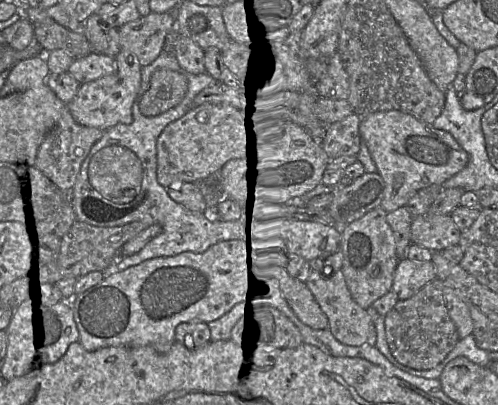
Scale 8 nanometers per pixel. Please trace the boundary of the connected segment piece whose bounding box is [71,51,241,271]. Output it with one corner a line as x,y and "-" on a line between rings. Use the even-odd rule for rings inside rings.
162,53
142,71
141,87
132,107
131,124
117,124
104,131
82,163
76,183
71,191
71,202
76,221
96,227
111,228
131,222
141,222
147,226
159,224
162,232
149,241
138,253
119,257
116,260
118,271
138,265
146,260
175,256
182,252
202,253
209,246
220,241
239,239
241,235
240,219
223,221
214,214
192,213
173,201
166,188
157,182
156,141
163,129
172,121
183,116
194,107
195,96
218,80
208,73
192,74
184,70
173,53
-
167,68
181,73
187,79
187,92
182,101
165,113
154,117
145,117
139,110
142,95
148,90
150,79
158,69

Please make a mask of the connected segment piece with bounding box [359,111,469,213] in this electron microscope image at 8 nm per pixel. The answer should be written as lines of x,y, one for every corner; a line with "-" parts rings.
379,111
361,117
359,134
385,182
379,207
388,213
405,206
420,189
443,184
469,160
466,151
450,133
401,111

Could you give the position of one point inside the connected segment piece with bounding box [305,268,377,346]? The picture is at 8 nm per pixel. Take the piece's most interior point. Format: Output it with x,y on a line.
350,324

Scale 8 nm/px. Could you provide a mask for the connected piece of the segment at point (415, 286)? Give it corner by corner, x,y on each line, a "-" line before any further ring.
405,257
397,263
392,290
399,300
405,300
435,278
436,269
432,260
412,261

